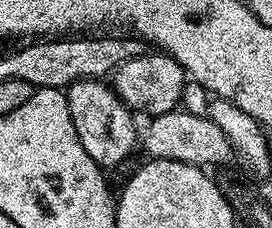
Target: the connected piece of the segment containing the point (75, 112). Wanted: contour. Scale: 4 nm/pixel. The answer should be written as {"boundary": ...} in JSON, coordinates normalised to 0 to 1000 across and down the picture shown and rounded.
{"boundary":[[[382,351],[279,360],[246,382],[243,408],[272,579],[287,579],[287,614],[301,614],[301,649],[316,649],[331,702],[371,737],[449,724],[482,684],[485,654],[507,640],[507,579],[500,596],[500,553],[485,539],[489,487]]]}

